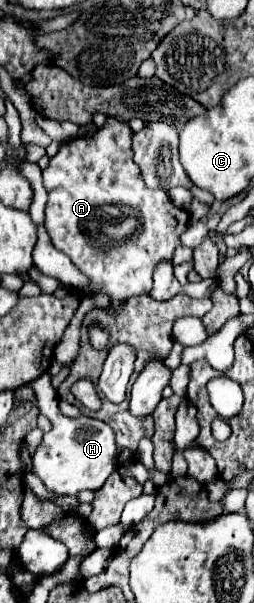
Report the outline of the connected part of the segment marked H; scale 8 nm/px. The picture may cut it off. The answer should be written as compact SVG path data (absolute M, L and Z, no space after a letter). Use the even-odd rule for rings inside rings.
M43 373L31 383L35 393L37 409L53 421L53 429L43 435L41 445L33 455L33 473L45 483L45 487L57 495L77 496L84 490L98 490L107 481L107 477L117 469L117 443L115 433L107 423L79 417L63 417L57 407L57 391L51 385L51 373Z

